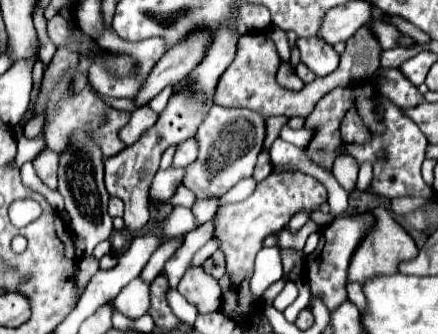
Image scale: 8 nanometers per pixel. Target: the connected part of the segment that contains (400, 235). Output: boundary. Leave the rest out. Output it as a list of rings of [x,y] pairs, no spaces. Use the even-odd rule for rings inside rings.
[[[375,208],[373,214],[377,216],[377,226],[375,226],[375,230],[371,230],[371,234],[365,238],[365,242],[361,242],[361,246],[355,250],[357,254],[353,254],[351,264],[349,264],[349,282],[357,282],[361,286],[369,278],[397,274],[401,262],[409,262],[417,256],[417,246],[415,246],[413,238],[391,218],[391,212],[387,208]]]

